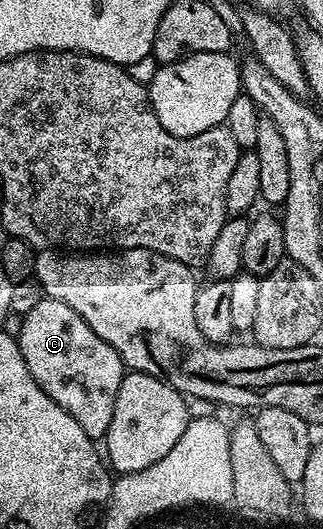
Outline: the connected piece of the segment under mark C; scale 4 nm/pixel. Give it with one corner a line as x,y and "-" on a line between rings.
46,297
24,316
18,340
25,365
37,385
85,429
91,440
102,440
113,421
117,393
125,374
125,364
117,349
101,341
69,305

